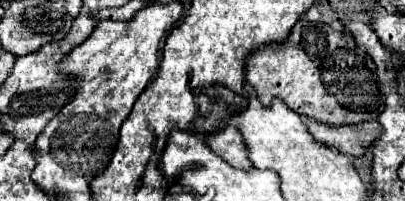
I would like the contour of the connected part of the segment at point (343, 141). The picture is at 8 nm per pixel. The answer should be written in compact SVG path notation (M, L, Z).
M301 116L301 120L311 130L315 140L335 146L343 154L351 156L361 156L365 148L371 146L381 134L379 122L359 122L357 126L327 126L305 116Z

